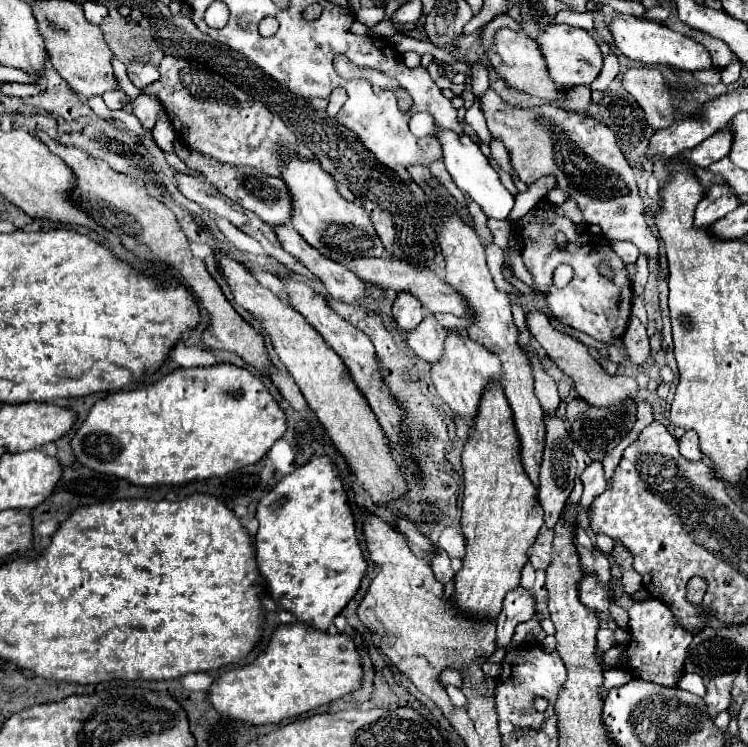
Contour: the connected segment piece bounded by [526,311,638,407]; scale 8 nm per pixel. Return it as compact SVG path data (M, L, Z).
M528 311L526 313L526 327L528 327L530 335L546 351L546 355L558 365L558 369L562 369L574 381L574 389L578 391L578 395L584 401L588 401L588 403L592 403L596 407L608 407L610 403L620 403L620 399L628 399L628 397L636 395L638 383L632 377L618 377L618 375L610 377L600 367L600 363L588 353L588 347L582 341L578 341L576 337L572 337L568 333L562 333L562 331L554 329L544 313L540 313L540 311Z

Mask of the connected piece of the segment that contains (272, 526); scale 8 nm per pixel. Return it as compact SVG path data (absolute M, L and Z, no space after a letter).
M312 455L312 459L306 465L286 475L260 501L256 519L260 521L260 529L256 533L256 561L262 577L268 583L270 597L278 603L280 609L294 613L298 621L326 631L334 617L356 595L364 571L368 569L368 563L364 559L354 531L356 523L348 503L346 487L332 459L326 455Z

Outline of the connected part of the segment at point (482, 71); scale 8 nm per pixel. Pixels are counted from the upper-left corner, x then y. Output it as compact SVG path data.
M474 63L472 65L472 83L470 83L470 87L472 87L472 91L474 91L474 95L480 95L482 91L486 91L488 89L488 69L486 69L486 65L484 63Z

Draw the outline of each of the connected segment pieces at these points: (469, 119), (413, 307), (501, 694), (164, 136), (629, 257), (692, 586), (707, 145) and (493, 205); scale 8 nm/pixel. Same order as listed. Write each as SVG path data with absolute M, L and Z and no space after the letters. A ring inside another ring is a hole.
M478 101L466 111L466 123L476 131L476 135L478 135L484 143L490 143L490 131L488 131L488 127L486 127L486 123L484 123L484 115L482 115L482 111L480 111L480 107L478 107Z
M402 291L396 297L392 309L394 309L394 317L404 333L410 331L412 327L416 327L420 323L420 319L424 319L424 309L422 309L420 301L408 291Z
M530 647L530 649L514 649L510 651L502 661L502 673L498 677L496 685L496 711L502 721L510 721L514 727L524 729L540 729L540 725L554 715L554 703L560 685L566 679L566 667L560 657L548 655L542 651L542 647ZM546 697L548 709L544 713L538 713L534 709L534 699Z
M160 115L158 121L156 121L156 127L151 131L156 145L162 149L162 151L168 151L172 153L172 139L174 139L174 127L168 119L168 115Z
M616 241L612 244L612 248L625 264L636 263L639 250L634 244L625 241Z
M692 577L688 581L688 599L692 599L692 603L700 605L704 591L706 591L706 581L702 577Z
M720 129L718 133L714 133L712 137L708 137L706 141L702 141L692 149L692 161L696 165L710 167L710 163L726 157L730 153L730 147L732 147L732 131Z
M416 113L410 119L410 131L414 135L432 135L440 141L442 145L442 159L444 165L448 169L448 173L452 175L454 183L458 185L458 189L462 193L468 193L470 199L474 199L482 211L486 213L488 219L506 219L512 211L514 205L514 197L510 195L510 191L500 183L500 177L496 173L496 169L490 165L490 161L482 155L480 147L464 133L454 133L450 129L444 129L440 125L434 123L434 117L430 113Z

